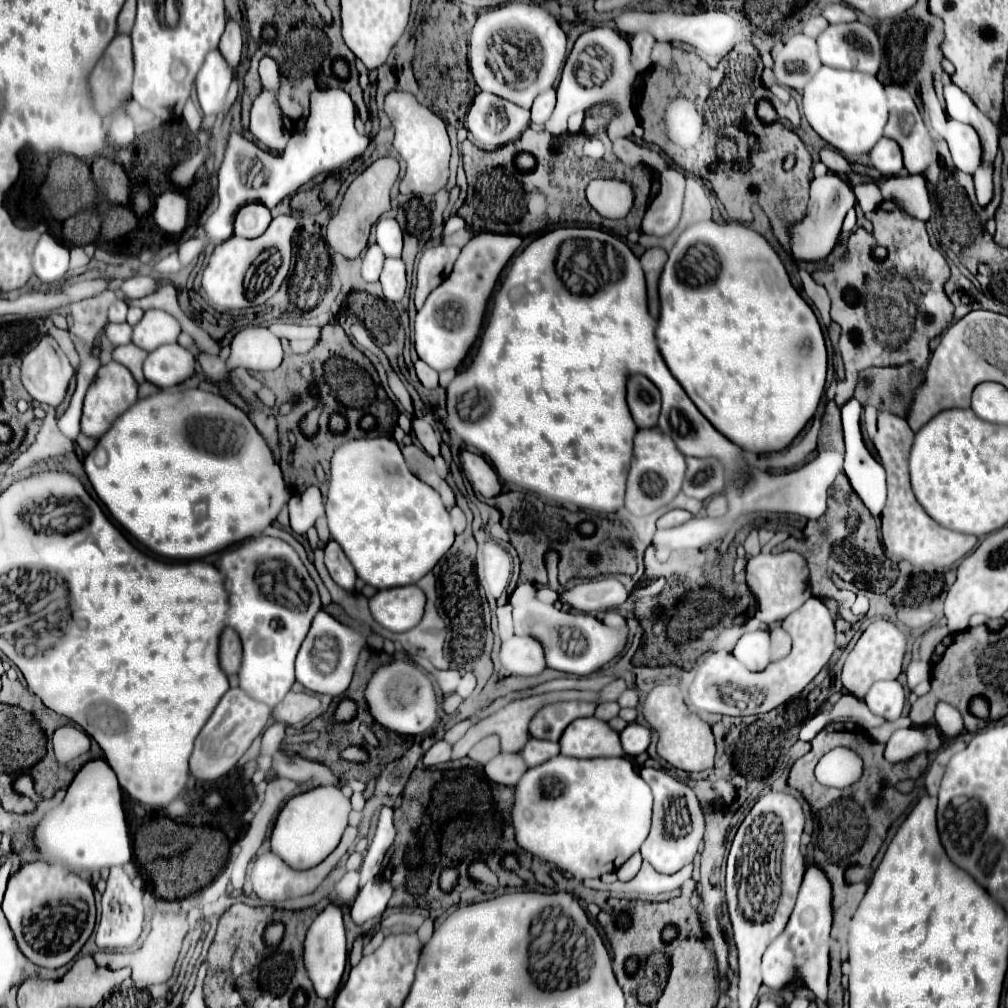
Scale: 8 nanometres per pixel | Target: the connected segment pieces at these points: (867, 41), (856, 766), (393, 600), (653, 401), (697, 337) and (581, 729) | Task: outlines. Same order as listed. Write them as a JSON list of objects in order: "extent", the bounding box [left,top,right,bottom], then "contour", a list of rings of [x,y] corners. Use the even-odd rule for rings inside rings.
[{"extent":[818,22,882,74],"contour":[[[848,22],[848,24],[830,24],[818,38],[818,54],[822,64],[832,66],[832,68],[842,68],[842,70],[860,70],[868,74],[876,74],[882,62],[882,50],[878,36],[872,28],[860,22]]]},{"extent":[816,748,862,788],"contour":[[[844,748],[830,750],[826,756],[820,758],[816,766],[816,780],[832,788],[846,788],[854,784],[860,778],[860,774],[862,760]]]},{"extent":[370,586,424,632],"contour":[[[400,586],[378,590],[370,598],[370,612],[382,628],[390,632],[406,632],[420,622],[424,604],[424,592],[418,586]]]},{"extent":[628,374,660,428],"contour":[[[642,374],[628,378],[628,408],[638,428],[654,428],[660,414],[660,392]]]},{"extent":[658,224,828,452],"contour":[[[692,224],[670,250],[658,292],[658,348],[696,408],[746,452],[786,448],[816,414],[828,366],[820,324],[790,280],[774,284],[770,276],[770,292],[750,288],[754,304],[730,300],[730,292],[722,288],[722,256]],[[806,328],[810,328],[810,356],[798,352],[798,340],[806,336]]]},{"extent":[560,718,624,758],"contour":[[[596,718],[574,720],[560,738],[560,754],[572,758],[624,756],[618,732]]]}]

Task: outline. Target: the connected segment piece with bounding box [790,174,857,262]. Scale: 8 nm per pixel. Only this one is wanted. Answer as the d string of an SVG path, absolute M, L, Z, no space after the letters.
M826 174L820 178L814 178L810 184L810 204L808 204L808 214L804 216L804 220L800 224L796 224L790 230L790 238L792 238L792 254L798 260L822 260L830 254L830 250L834 248L838 234L840 234L840 226L842 220L846 216L846 212L855 206L857 199L854 193L854 187L849 180L842 180L836 174Z

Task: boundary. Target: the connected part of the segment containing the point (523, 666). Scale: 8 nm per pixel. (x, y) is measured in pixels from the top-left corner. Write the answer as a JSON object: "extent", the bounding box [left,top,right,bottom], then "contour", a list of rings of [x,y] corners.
{"extent":[500,636,546,676],"contour":[[[512,636],[502,642],[500,664],[514,676],[536,676],[546,668],[544,652],[538,640],[520,636]]]}

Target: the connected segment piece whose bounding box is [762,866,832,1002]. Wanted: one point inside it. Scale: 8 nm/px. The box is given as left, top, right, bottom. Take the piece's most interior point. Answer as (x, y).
(800, 953)

